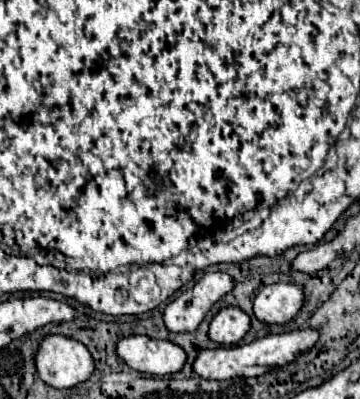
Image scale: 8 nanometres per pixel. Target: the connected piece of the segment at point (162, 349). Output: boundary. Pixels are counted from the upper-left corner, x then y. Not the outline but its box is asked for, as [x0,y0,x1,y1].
[116,336,186,376]

